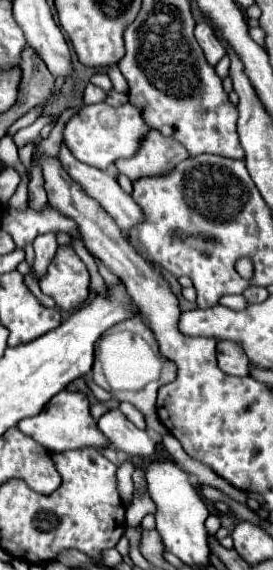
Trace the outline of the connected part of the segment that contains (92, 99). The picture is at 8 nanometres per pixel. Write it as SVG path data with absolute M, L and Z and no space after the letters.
M87 85L87 89L85 89L85 103L89 105L89 103L103 103L105 101L105 97L107 97L107 93L103 91L103 89L99 89L99 87L95 87L95 85Z

